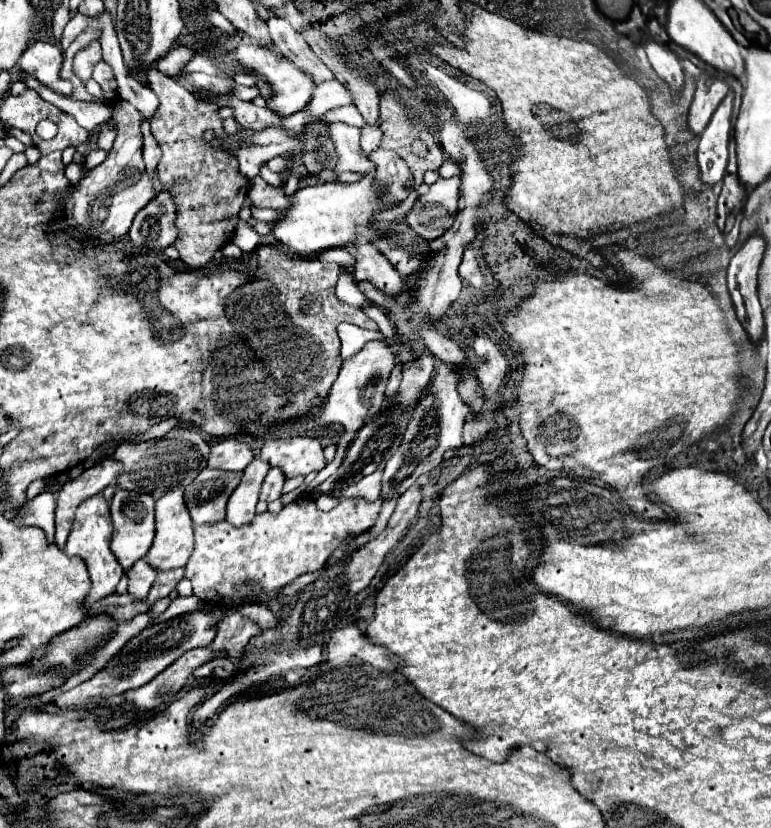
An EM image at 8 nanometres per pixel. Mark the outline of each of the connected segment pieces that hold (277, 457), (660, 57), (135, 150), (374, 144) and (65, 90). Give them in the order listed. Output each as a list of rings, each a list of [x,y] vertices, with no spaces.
[[[268,438],[262,446],[260,458],[270,466],[278,466],[286,478],[306,476],[326,466],[322,446],[316,438]]]
[[[644,38],[644,50],[654,72],[672,88],[674,96],[678,96],[684,88],[684,72],[676,54],[670,52],[666,46],[656,44],[650,38]]]
[[[130,131],[128,136],[120,134],[106,160],[100,166],[84,172],[82,180],[64,198],[64,218],[68,226],[78,228],[92,238],[100,238],[102,242],[112,242],[128,234],[134,216],[142,208],[146,208],[152,202],[152,198],[156,198],[158,192],[154,190],[152,180],[144,168],[143,136],[132,136],[133,134],[134,132]]]
[[[364,126],[362,128],[362,150],[366,154],[374,152],[380,146],[380,138],[382,138],[382,132],[378,126]]]
[[[34,42],[20,58],[18,66],[24,72],[30,72],[36,76],[44,86],[52,88],[54,92],[60,92],[64,96],[72,96],[72,82],[60,78],[60,68],[64,62],[64,54],[56,44],[48,42]]]

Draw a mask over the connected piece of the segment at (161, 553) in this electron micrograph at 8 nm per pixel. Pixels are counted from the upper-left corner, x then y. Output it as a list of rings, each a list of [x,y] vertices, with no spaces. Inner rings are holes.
[[[172,490],[166,492],[160,500],[156,500],[156,538],[146,554],[146,562],[156,568],[156,570],[172,570],[186,566],[188,558],[192,556],[194,550],[194,530],[192,530],[192,520],[188,514],[188,508],[182,498],[182,490]]]

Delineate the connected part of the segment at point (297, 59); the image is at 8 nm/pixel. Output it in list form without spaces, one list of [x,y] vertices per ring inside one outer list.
[[[270,14],[270,18],[266,20],[266,26],[270,30],[270,36],[272,36],[276,48],[288,60],[292,60],[304,74],[308,74],[316,84],[326,82],[326,80],[334,80],[334,74],[312,52],[312,48],[304,40],[304,36],[300,32],[296,32],[284,18]]]

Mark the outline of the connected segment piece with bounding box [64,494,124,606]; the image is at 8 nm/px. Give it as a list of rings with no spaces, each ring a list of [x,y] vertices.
[[[94,494],[90,498],[86,498],[76,508],[76,518],[74,518],[74,524],[72,524],[64,552],[68,556],[82,556],[86,560],[90,580],[92,580],[92,590],[90,590],[90,596],[86,600],[86,606],[114,594],[120,578],[124,576],[124,568],[118,564],[116,556],[110,550],[112,532],[114,532],[114,526],[112,526],[112,518],[110,518],[110,504],[104,500],[102,494]]]

